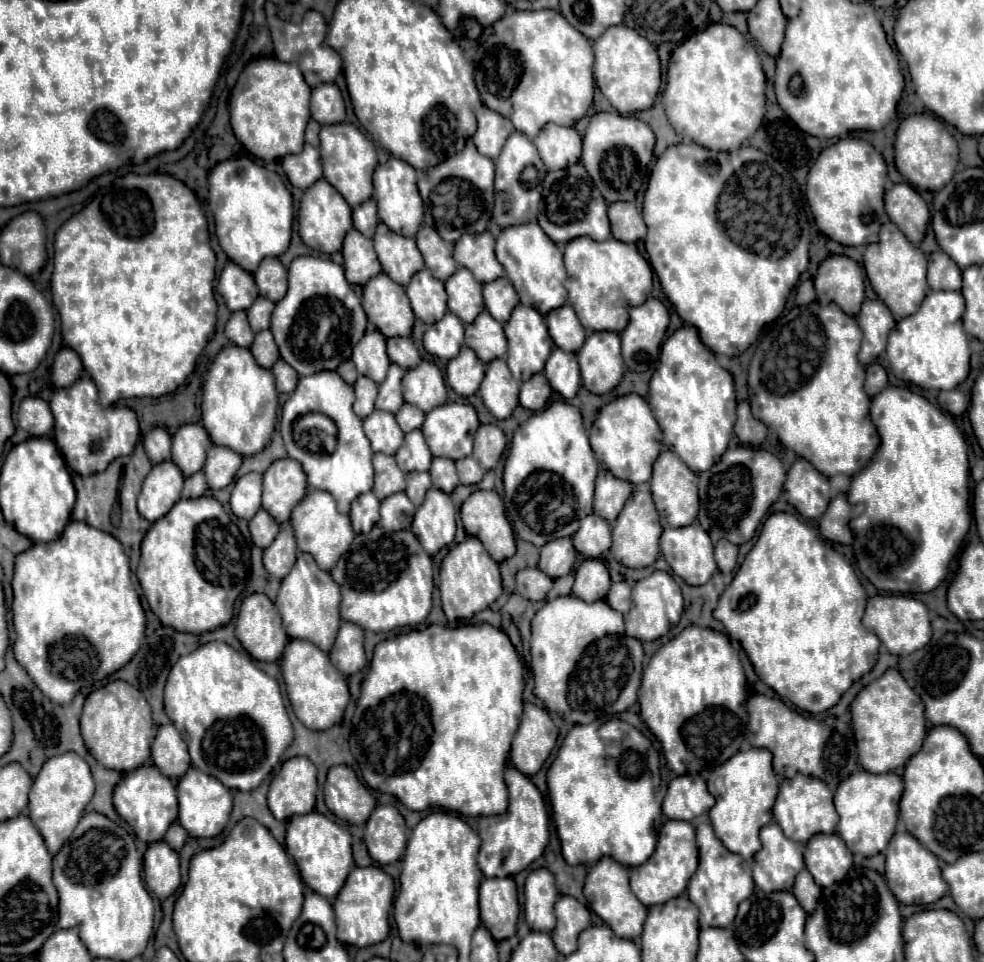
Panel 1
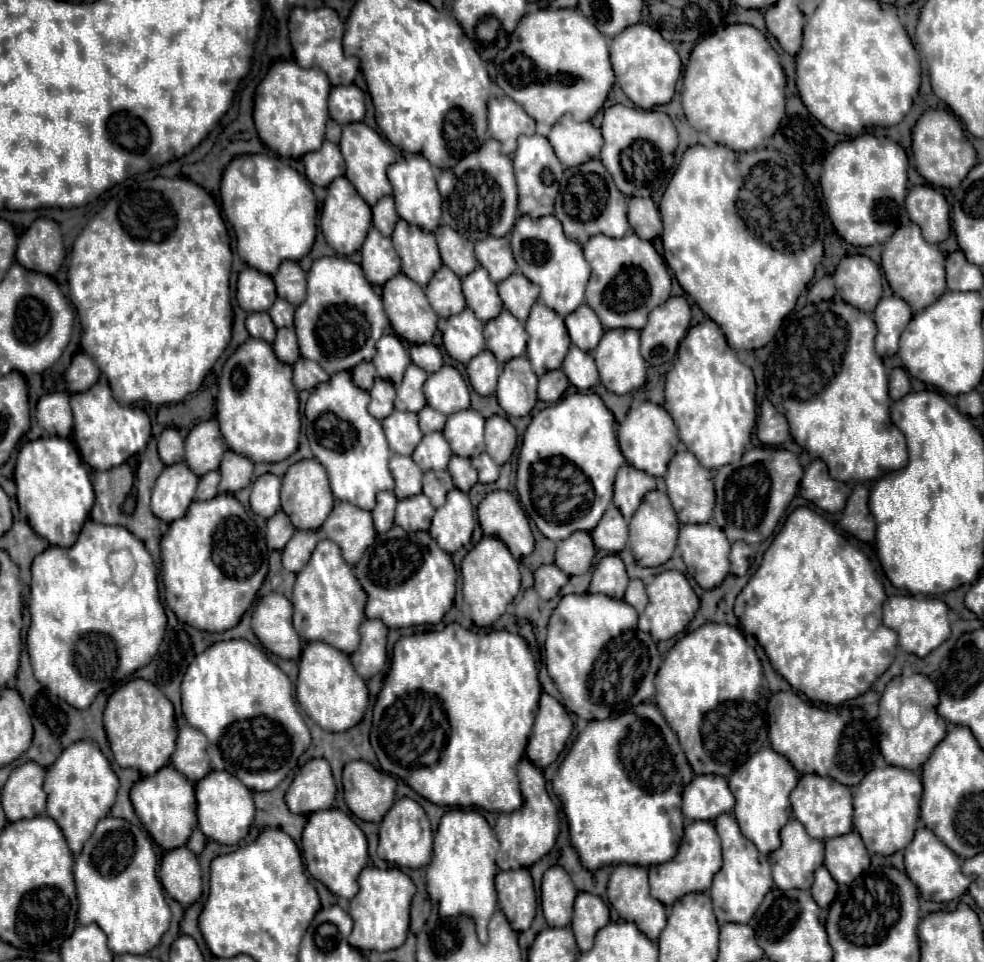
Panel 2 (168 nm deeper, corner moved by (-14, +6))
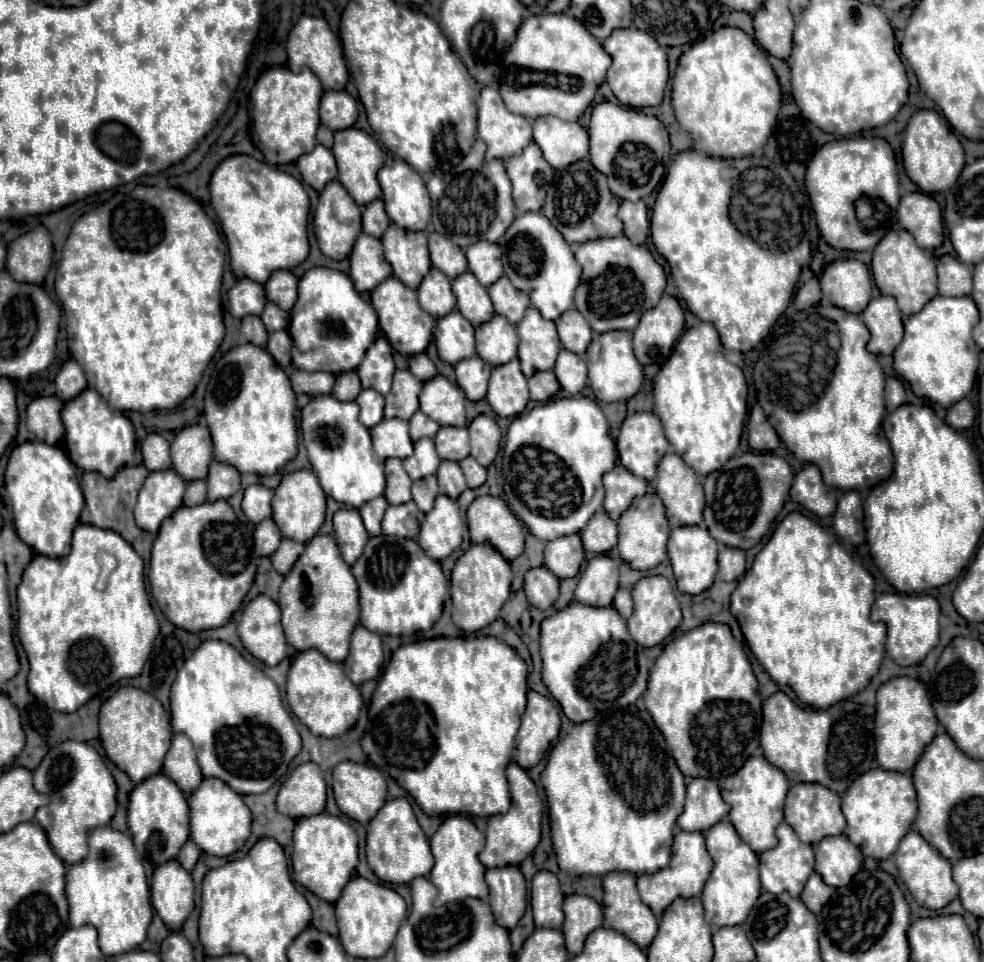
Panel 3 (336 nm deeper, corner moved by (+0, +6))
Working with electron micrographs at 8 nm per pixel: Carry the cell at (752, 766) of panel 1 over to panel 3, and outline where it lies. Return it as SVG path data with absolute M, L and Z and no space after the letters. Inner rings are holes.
M752 756L752 760L744 762L744 768L740 772L734 772L732 776L724 778L720 784L720 792L724 800L730 804L730 822L734 828L738 826L738 836L754 850L764 852L778 844L778 838L774 834L776 826L782 822L782 810L784 810L784 798L788 792L788 778L780 768L768 764L764 756Z

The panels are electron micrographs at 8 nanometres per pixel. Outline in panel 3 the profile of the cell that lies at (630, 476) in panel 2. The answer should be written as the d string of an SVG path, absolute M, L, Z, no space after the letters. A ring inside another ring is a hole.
M620 466L614 468L612 472L606 472L602 482L604 482L604 490L606 490L604 510L608 512L608 516L612 516L614 522L632 504L632 500L636 496L646 494L646 484L648 484L644 478L638 478Z

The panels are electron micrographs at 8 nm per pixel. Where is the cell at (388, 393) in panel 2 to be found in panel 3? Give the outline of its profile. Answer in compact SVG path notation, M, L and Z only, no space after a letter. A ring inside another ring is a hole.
M372 388L368 390L362 390L360 396L356 398L356 404L360 406L360 422L366 426L366 428L372 428L376 426L384 414L384 396Z

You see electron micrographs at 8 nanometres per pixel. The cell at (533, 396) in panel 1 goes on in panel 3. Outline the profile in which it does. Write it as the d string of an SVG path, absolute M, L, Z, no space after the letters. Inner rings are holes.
M552 370L536 372L536 376L528 378L528 390L530 390L530 400L546 402L560 390L560 384Z

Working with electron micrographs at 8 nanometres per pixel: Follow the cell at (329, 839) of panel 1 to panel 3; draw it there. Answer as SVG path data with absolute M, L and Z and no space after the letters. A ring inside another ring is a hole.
M328 812L306 816L296 822L292 870L294 880L300 886L308 888L312 894L326 902L336 902L340 898L344 884L354 876L356 866L358 866L358 836L350 824Z

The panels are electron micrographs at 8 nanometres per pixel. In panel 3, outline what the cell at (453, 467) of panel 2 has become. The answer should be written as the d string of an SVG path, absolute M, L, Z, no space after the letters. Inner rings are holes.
M442 460L436 476L438 476L440 494L450 496L452 500L456 500L468 488L466 480L464 480L464 474L462 474L462 470L460 470L460 466L456 462Z

